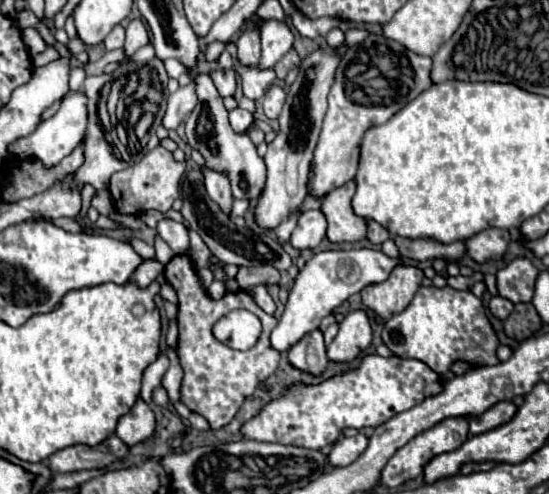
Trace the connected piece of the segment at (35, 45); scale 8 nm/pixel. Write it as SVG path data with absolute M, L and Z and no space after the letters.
M35 27L23 29L23 41L25 41L31 55L37 55L37 53L45 51L45 41L41 39L41 35L39 35L39 31Z

